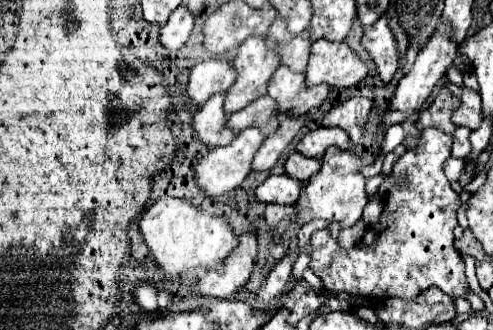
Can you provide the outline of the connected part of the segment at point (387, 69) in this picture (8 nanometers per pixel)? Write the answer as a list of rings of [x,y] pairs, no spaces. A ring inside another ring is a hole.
[[[381,17],[375,25],[371,25],[371,29],[365,31],[361,45],[371,55],[371,59],[375,61],[379,79],[387,85],[393,79],[395,71],[399,69],[399,63],[397,63],[395,37],[393,37],[391,29],[387,27],[385,17]]]

